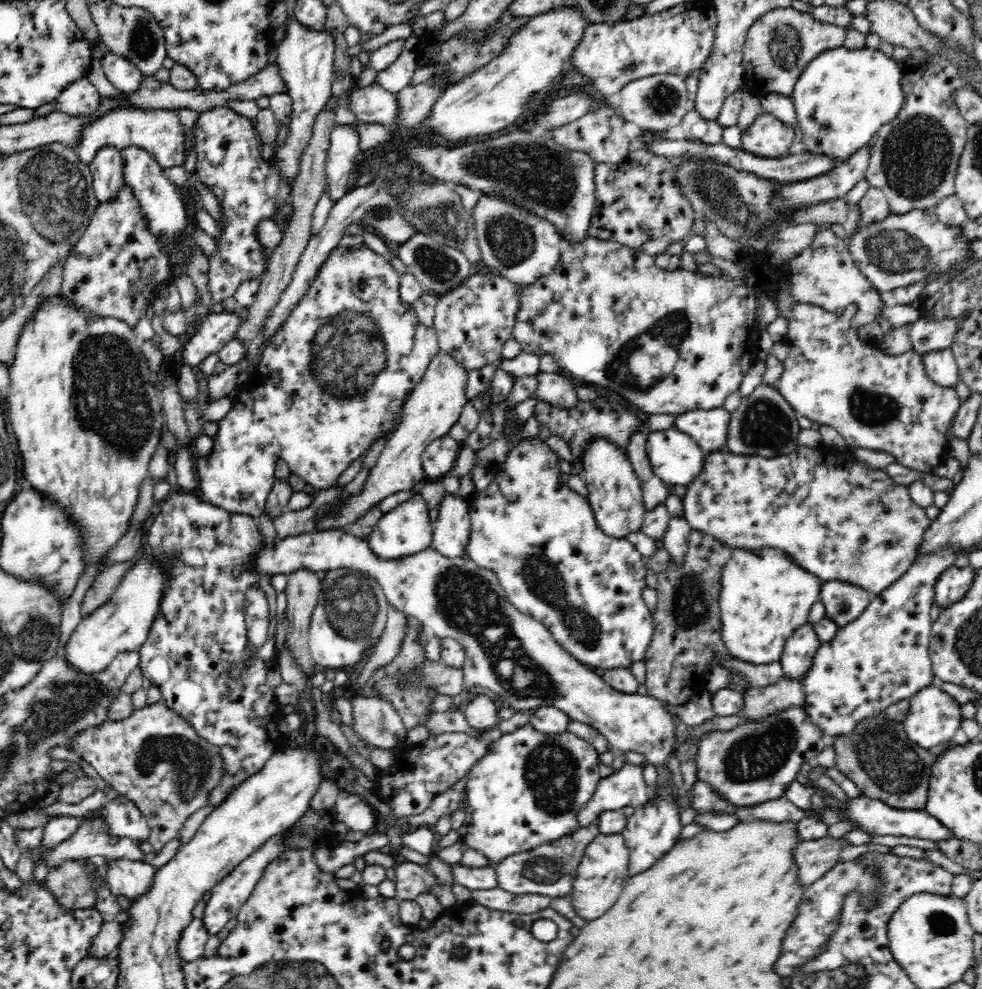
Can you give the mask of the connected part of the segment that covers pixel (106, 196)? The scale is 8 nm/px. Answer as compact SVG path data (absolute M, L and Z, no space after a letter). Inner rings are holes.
M114 147L101 148L89 164L98 204L114 200L125 186L120 151Z

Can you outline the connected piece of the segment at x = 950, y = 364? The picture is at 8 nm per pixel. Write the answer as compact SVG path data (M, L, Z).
M944 350L925 354L922 358L927 375L938 385L955 387L959 381L959 368L953 350Z

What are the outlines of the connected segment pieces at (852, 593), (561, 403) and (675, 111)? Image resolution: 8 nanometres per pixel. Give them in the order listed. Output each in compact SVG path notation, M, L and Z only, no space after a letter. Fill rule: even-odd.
M831 580L822 583L819 601L825 607L824 617L834 621L840 628L858 618L876 596L859 586Z
M535 370L534 377L538 384L530 397L546 402L556 409L568 409L579 401L576 397L576 384L565 375Z
M655 74L632 80L620 90L619 116L624 122L632 122L644 133L660 133L680 125L684 116L692 110L685 77L675 74Z

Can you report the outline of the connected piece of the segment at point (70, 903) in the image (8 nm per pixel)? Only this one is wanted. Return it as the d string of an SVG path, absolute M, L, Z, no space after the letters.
M69 860L61 867L50 869L44 885L62 911L92 908L96 904L97 894L80 861Z

